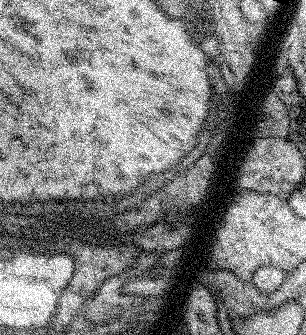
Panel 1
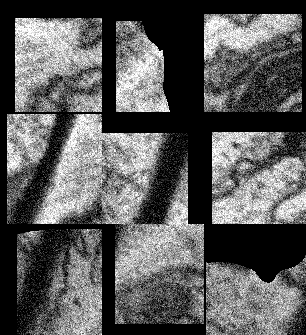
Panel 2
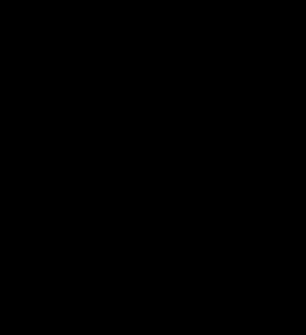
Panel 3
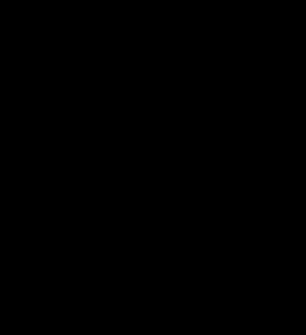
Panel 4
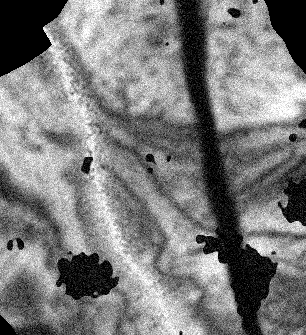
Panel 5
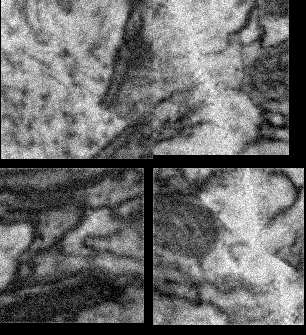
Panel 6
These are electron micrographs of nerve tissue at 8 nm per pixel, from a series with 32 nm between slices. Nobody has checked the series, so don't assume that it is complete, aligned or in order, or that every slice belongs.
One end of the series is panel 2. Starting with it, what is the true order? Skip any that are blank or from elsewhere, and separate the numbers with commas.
2, 5, 6, 1

